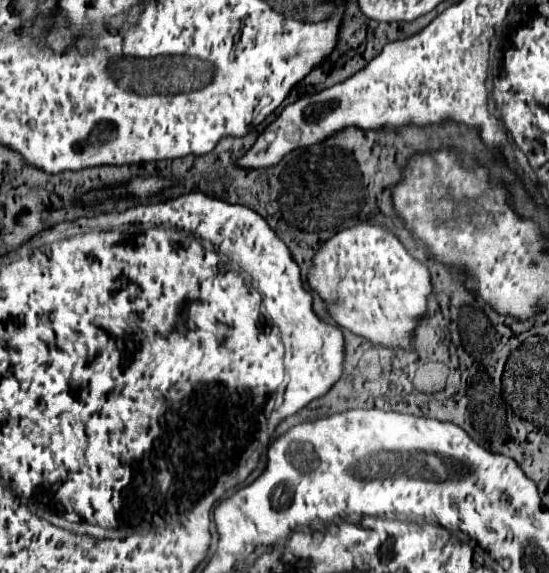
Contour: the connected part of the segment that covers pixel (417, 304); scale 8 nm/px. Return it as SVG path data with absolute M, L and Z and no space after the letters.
M356 223L354 227L348 227L326 239L316 251L316 257L312 257L312 267L308 271L306 283L310 291L316 291L326 303L326 311L338 327L344 327L354 335L368 339L372 345L390 349L400 347L406 351L414 349L414 329L428 315L428 297L434 293L430 269L406 251L392 231L378 223Z

